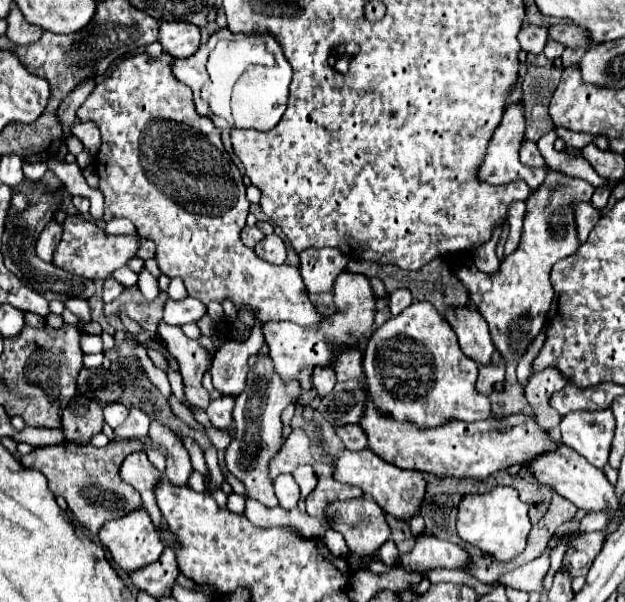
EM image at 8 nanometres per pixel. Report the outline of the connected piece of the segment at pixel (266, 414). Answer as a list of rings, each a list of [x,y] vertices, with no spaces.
[[[259,356],[255,368],[249,370],[245,392],[235,398],[235,412],[233,412],[235,438],[225,450],[225,466],[239,482],[243,482],[247,498],[259,500],[267,508],[275,508],[279,504],[269,478],[269,462],[273,460],[273,454],[277,454],[277,450],[285,444],[281,412],[287,408],[291,396],[297,392],[299,392],[297,382],[285,384],[273,372],[269,356]]]

